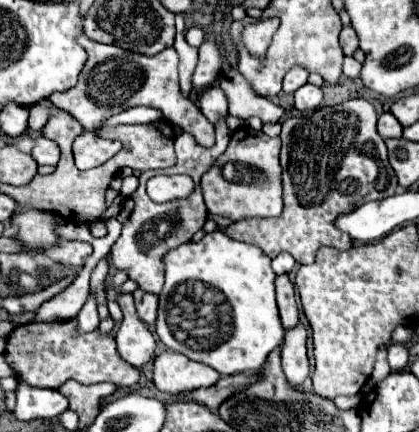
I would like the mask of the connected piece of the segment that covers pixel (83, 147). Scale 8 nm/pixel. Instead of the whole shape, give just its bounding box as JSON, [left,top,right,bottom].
[50,33,216,171]

